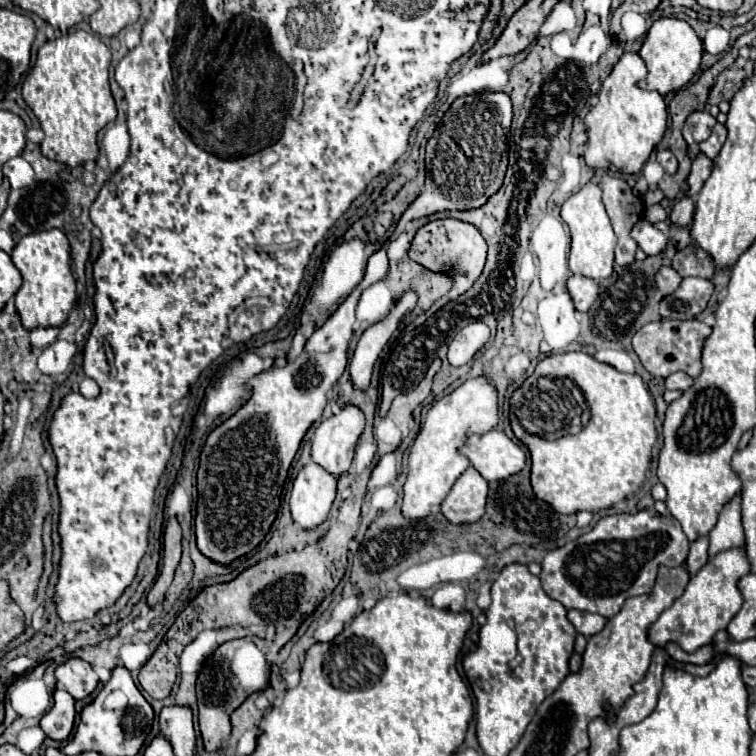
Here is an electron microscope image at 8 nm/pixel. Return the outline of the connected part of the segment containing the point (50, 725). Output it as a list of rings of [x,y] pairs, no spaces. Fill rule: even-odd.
[[[58,684],[56,692],[54,692],[54,706],[40,720],[40,728],[44,730],[44,734],[48,738],[52,738],[56,742],[68,740],[68,736],[74,728],[74,716],[76,716],[74,704],[76,704],[76,700],[70,698],[70,694],[66,694],[66,690],[62,690],[62,686]]]

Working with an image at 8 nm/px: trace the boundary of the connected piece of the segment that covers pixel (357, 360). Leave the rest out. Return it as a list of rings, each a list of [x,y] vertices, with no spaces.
[[[414,292],[404,294],[402,302],[398,302],[382,322],[370,326],[362,334],[362,338],[360,338],[356,350],[354,350],[354,356],[350,360],[350,368],[348,368],[350,370],[350,380],[352,380],[356,390],[362,390],[362,392],[368,390],[374,362],[378,360],[382,348],[386,346],[386,342],[390,340],[390,336],[398,328],[400,320],[408,312],[412,312],[414,306],[416,306],[416,294]]]

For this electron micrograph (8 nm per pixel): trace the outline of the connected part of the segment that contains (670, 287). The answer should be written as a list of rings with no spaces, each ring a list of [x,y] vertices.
[[[662,266],[660,272],[656,274],[656,286],[658,290],[662,290],[662,294],[672,294],[682,282],[682,276],[670,268],[670,266]]]

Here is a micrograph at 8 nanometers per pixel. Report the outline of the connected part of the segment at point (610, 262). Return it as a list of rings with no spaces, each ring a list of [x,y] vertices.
[[[588,182],[580,192],[572,194],[562,206],[562,218],[570,226],[572,232],[572,248],[570,248],[570,270],[574,274],[588,276],[592,280],[604,280],[614,270],[614,248],[616,234],[612,230],[612,222],[602,204],[602,190],[598,184]]]

